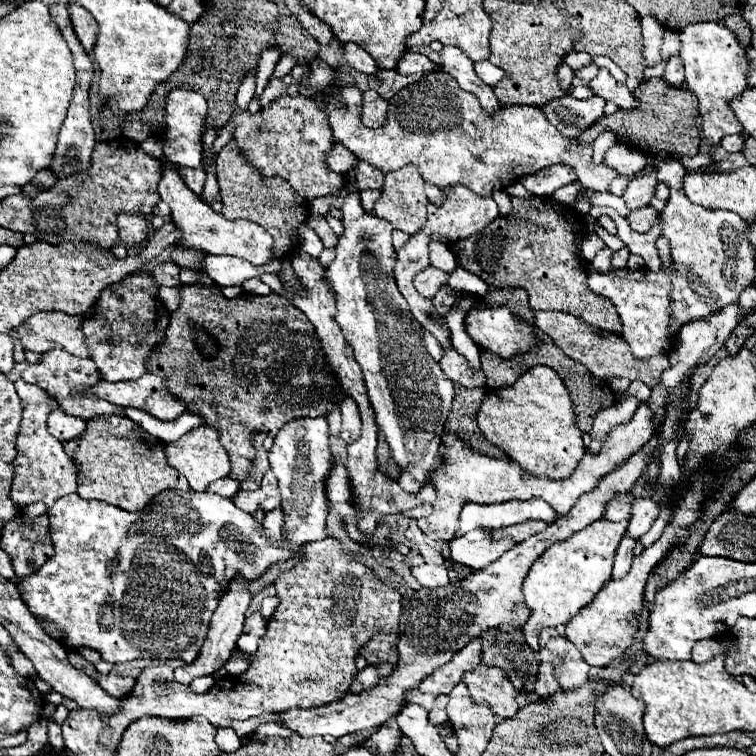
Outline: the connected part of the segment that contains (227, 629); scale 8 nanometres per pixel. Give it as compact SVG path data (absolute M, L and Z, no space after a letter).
M241 577L233 579L231 585L229 585L229 591L221 597L219 607L217 607L217 611L215 611L215 615L213 615L213 619L211 619L209 633L207 633L207 639L205 639L205 643L203 643L203 647L201 647L199 657L197 657L193 663L183 665L179 671L175 671L175 679L177 679L179 683L191 685L195 677L213 675L213 673L217 673L219 669L225 667L227 659L231 657L231 653L233 653L233 649L235 649L235 641L239 639L239 633L241 633L241 629L243 629L243 619L245 619L245 611L247 611L249 603L251 603L251 593L249 593L247 581L241 579Z

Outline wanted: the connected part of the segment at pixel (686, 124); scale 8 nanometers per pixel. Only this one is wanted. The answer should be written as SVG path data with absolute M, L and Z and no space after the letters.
M651 77L639 83L639 87L633 91L633 95L639 99L639 109L631 111L617 111L609 117L601 117L595 121L589 129L585 129L579 139L581 145L591 145L603 129L611 129L621 143L627 143L645 155L657 157L659 153L679 153L679 155L697 155L699 153L699 129L697 129L697 97L689 89L667 85L665 79Z

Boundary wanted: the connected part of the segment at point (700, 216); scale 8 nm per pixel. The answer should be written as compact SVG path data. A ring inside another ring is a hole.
M663 161L657 165L659 181L669 185L669 199L661 213L663 235L671 245L671 271L653 272L649 269L617 269L597 271L593 265L587 267L587 283L597 295L609 299L621 321L621 337L629 343L635 357L645 359L659 353L669 353L675 347L675 335L671 323L677 327L687 325L697 319L707 319L719 309L737 303L739 293L753 285L755 279L755 249L745 237L747 223L733 211L715 211L703 209L701 205L691 203L683 193L685 167L679 161ZM727 223L727 249L723 239L723 227Z

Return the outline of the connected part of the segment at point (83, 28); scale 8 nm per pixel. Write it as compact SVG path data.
M69 3L69 17L71 17L73 31L75 31L77 39L81 41L85 51L91 53L93 45L95 45L95 37L97 37L97 21L95 21L95 17L91 17L91 13L87 13L77 3Z

